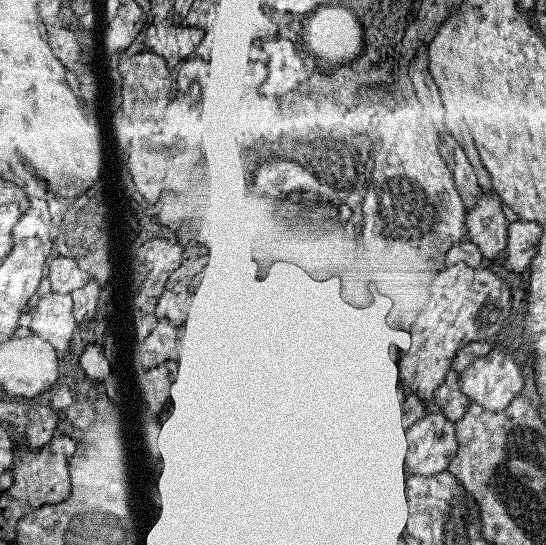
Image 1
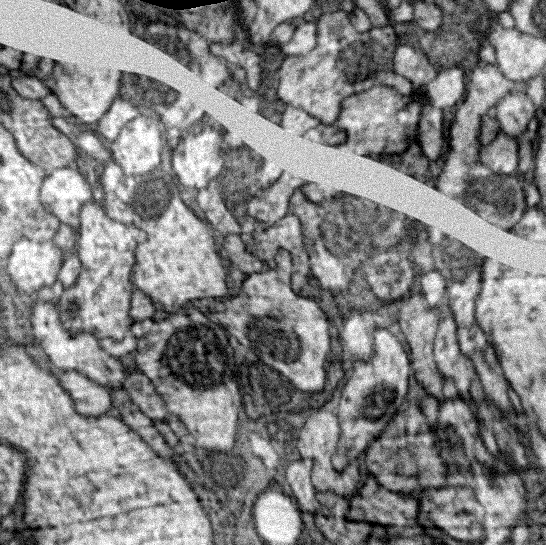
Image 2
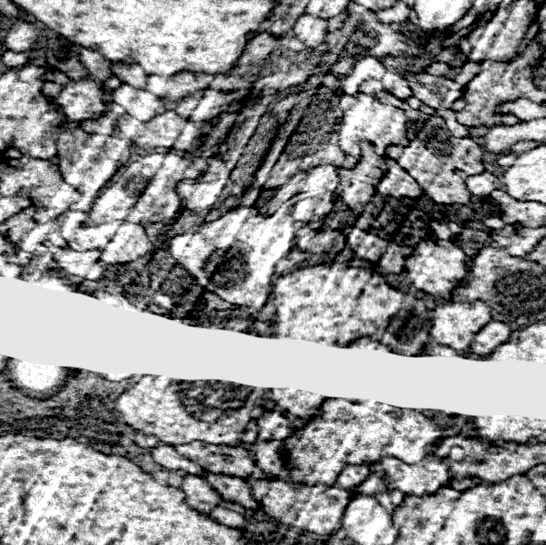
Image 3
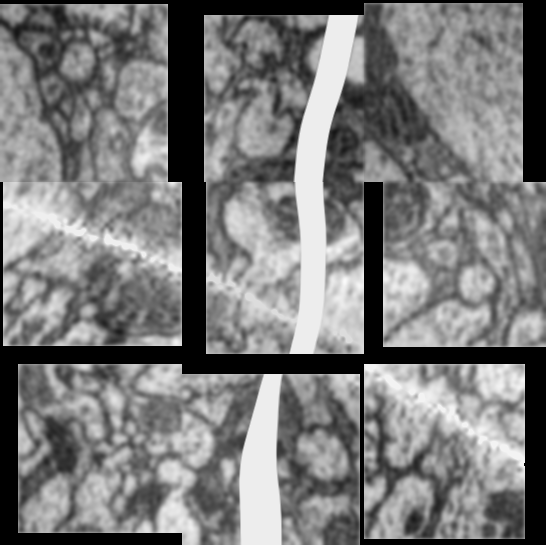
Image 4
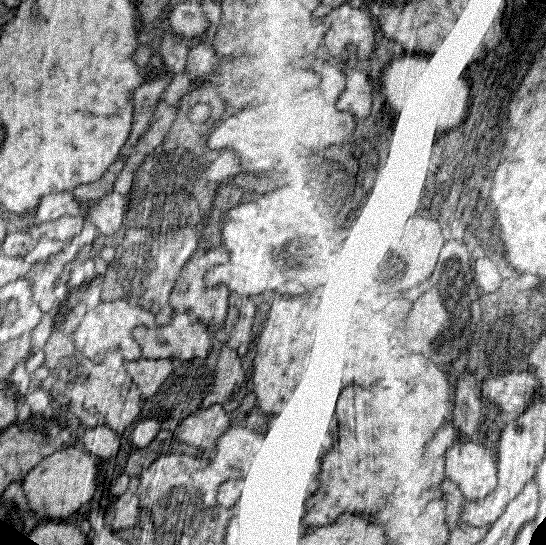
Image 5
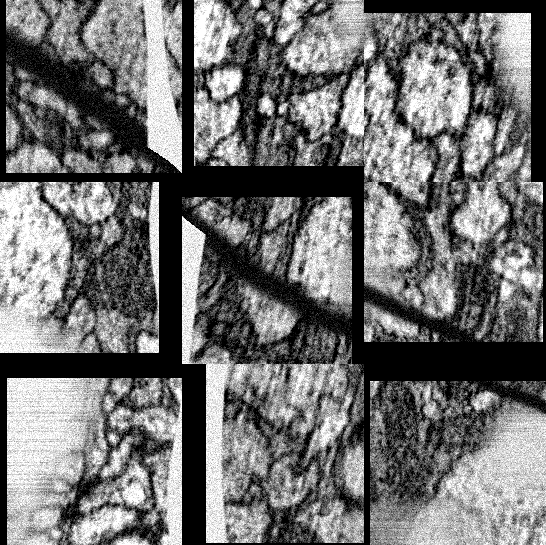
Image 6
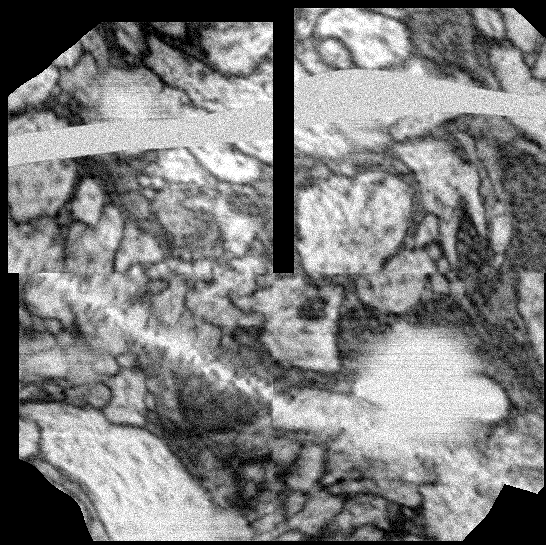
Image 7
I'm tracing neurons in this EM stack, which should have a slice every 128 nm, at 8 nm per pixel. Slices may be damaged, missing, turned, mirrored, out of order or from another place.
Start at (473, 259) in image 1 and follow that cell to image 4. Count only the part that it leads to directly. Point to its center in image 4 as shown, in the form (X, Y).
(475, 284)

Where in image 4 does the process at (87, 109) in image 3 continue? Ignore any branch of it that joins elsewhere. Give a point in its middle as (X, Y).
(79, 60)

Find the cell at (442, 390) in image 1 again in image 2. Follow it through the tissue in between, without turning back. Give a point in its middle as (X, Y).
(63, 236)

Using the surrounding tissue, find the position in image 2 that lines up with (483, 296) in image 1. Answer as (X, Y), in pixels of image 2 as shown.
(86, 328)

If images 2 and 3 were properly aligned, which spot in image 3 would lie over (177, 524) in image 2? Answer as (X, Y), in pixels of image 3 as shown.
(52, 469)

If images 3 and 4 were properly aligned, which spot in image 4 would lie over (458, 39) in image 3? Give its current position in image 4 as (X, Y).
(45, 451)

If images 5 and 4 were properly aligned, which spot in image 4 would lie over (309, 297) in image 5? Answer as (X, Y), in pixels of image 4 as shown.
(355, 265)

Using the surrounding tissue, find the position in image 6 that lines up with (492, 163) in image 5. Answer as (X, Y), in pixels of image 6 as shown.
(427, 482)

